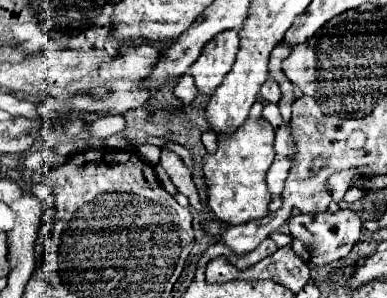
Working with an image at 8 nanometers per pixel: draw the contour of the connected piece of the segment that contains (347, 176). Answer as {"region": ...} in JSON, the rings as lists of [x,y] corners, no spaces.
{"region":[[[347,169],[347,171],[341,171],[341,173],[335,173],[327,179],[327,185],[331,189],[331,195],[333,195],[333,201],[341,201],[345,191],[353,185],[353,179],[355,175],[359,173],[359,169]]]}

